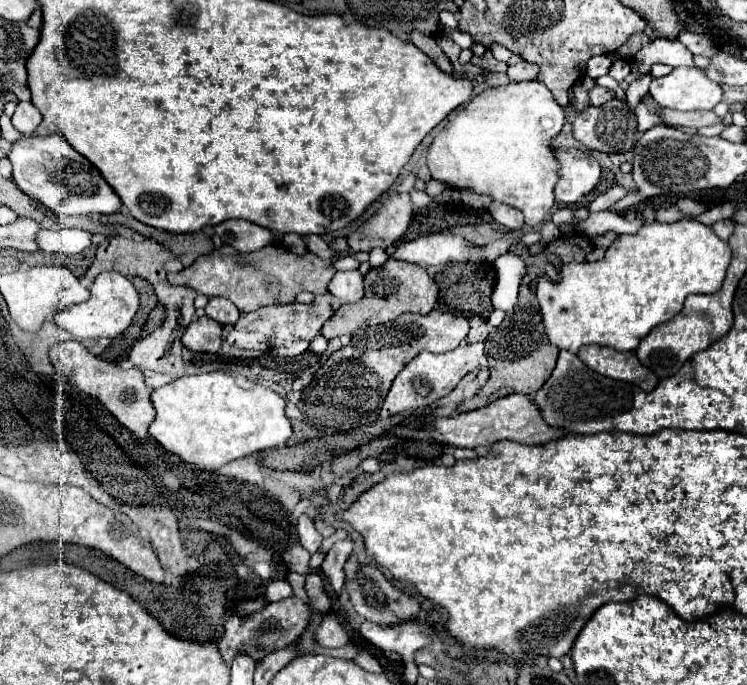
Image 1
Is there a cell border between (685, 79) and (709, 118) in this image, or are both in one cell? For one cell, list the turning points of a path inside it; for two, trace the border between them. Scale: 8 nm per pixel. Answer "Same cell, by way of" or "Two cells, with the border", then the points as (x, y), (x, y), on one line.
Two cells, with the border (662, 108), (686, 112), (698, 110), (714, 110)

